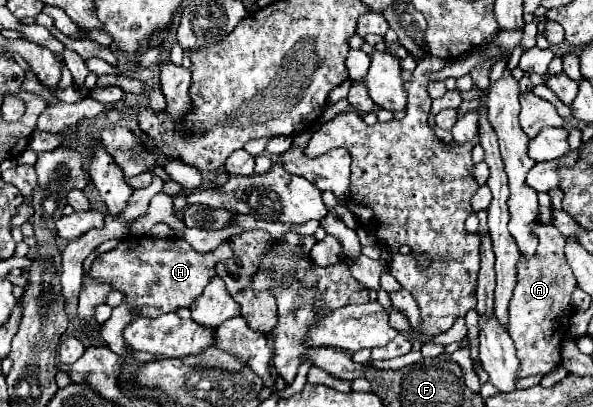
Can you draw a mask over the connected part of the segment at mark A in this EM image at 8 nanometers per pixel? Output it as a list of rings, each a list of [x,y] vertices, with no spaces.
[[[539,223],[535,227],[539,245],[533,259],[519,259],[517,263],[517,285],[509,303],[509,335],[515,343],[517,357],[521,361],[519,377],[529,377],[537,373],[549,373],[561,363],[561,327],[569,325],[571,309],[571,289],[573,275],[563,253],[565,237],[549,225]]]

